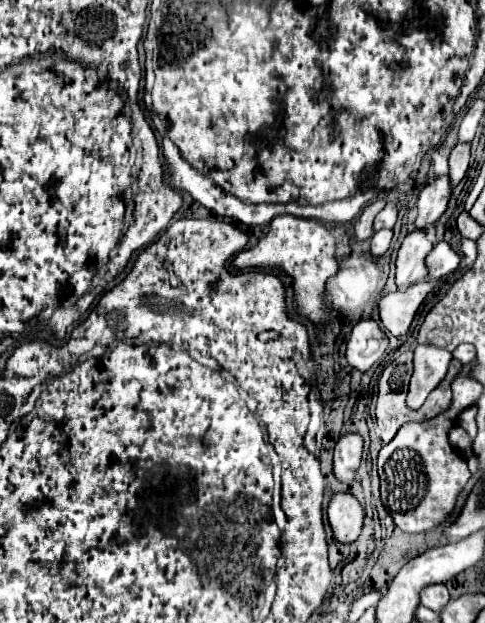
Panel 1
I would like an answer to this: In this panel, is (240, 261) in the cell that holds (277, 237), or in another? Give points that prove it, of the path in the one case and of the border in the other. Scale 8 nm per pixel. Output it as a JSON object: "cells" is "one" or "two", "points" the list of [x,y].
{"cells":"one","points":[[263,255]]}

